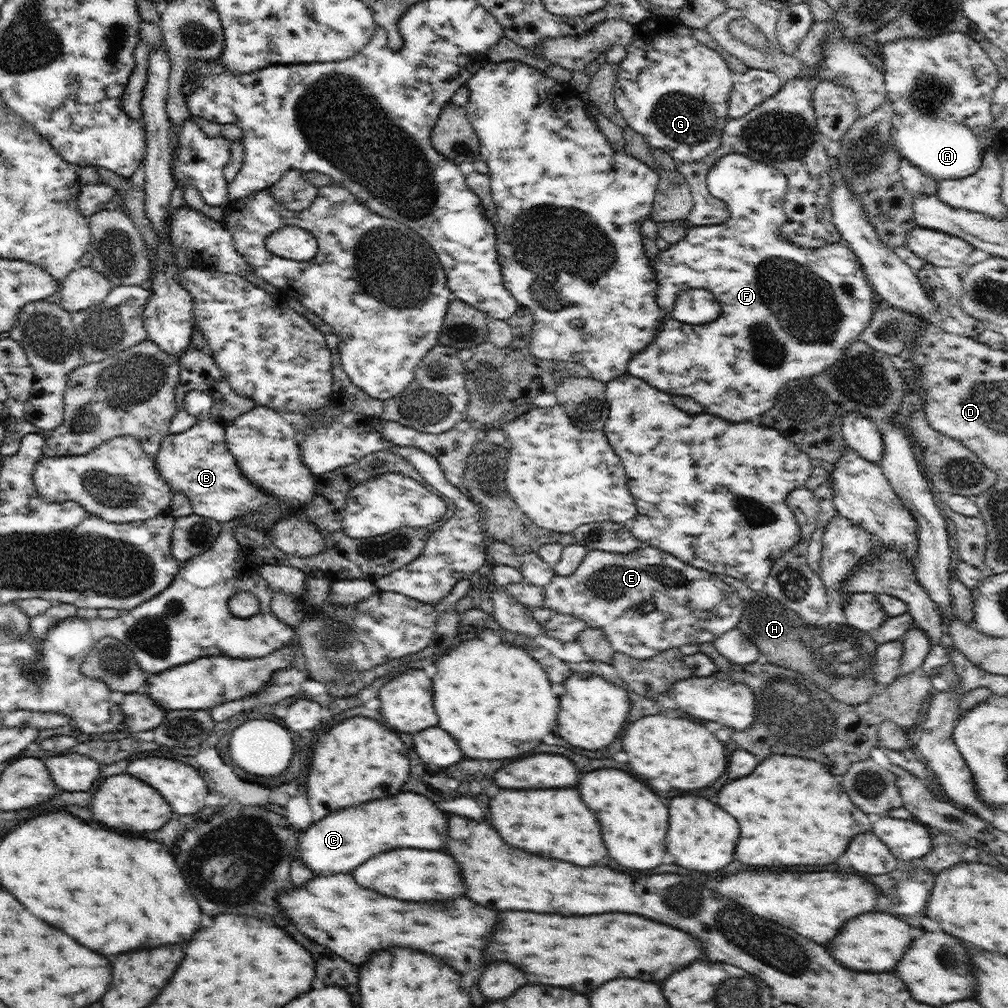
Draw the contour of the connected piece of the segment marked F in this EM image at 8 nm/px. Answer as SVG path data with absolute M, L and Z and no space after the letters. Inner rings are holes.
M727 154L711 166L707 174L707 187L712 196L727 204L730 216L728 220L717 225L691 225L687 228L688 232L684 236L684 240L680 240L677 244L670 245L668 249L658 252L656 263L652 265L652 270L654 270L654 275L657 278L656 304L658 304L658 308L661 311L670 314L674 310L676 297L682 291L700 288L714 294L714 297L716 297L722 308L722 314L712 322L693 325L682 323L670 315L665 316L663 318L663 326L659 328L652 344L649 344L640 354L633 356L628 361L627 373L645 380L648 384L651 384L662 392L671 395L681 394L693 398L704 406L706 413L715 414L732 422L757 420L764 412L768 412L773 407L775 398L779 393L779 388L787 382L800 378L810 378L810 376L822 374L826 368L830 368L832 363L835 363L844 354L845 348L848 348L848 345L852 341L856 341L856 338L861 336L861 332L869 325L879 300L873 290L873 286L868 283L860 262L857 262L856 254L848 246L836 243L810 250L810 248L800 248L800 246L796 246L796 244L792 244L792 242L788 242L788 240L778 236L781 231L788 229L789 226L784 208L787 193L787 178L778 168L758 162L743 154Z

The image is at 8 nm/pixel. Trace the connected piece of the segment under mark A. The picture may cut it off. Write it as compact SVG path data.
M949 32L930 40L896 40L879 46L878 50L885 62L887 100L894 111L891 135L896 150L937 182L972 176L981 167L983 154L997 132L990 108L994 89L1002 76L995 62L974 38L963 32Z

